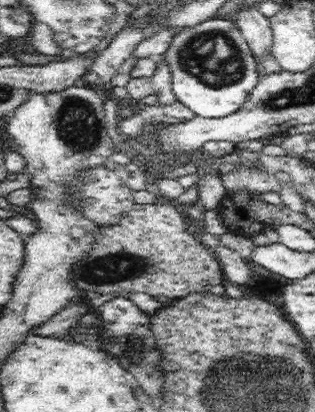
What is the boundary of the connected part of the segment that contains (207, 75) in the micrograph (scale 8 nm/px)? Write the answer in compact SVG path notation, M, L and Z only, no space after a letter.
M209 19L205 24L175 34L164 57L171 72L171 87L176 99L191 109L194 115L204 118L225 117L241 109L260 78L256 68L258 60L252 54L247 40L236 23L227 19Z

